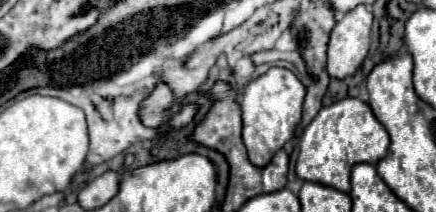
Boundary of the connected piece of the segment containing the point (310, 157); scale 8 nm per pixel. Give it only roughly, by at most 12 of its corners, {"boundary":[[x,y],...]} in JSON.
{"boundary":[[344,98],[304,128],[296,176],[350,192],[390,136],[368,102]]}

